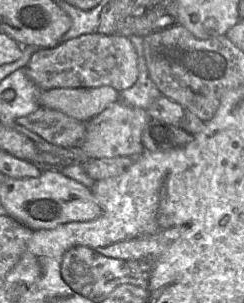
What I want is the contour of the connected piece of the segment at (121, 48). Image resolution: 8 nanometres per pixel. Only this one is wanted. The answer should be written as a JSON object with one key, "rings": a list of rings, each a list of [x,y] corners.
{"rings":[[[84,34],[53,48],[36,51],[25,67],[28,78],[42,91],[53,88],[93,88],[110,86],[118,92],[134,85],[138,78],[138,56],[124,34]]]}

